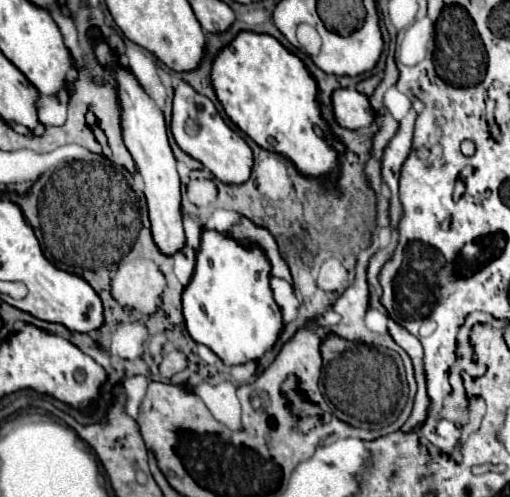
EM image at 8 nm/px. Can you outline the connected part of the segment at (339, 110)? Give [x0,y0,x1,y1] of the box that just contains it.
[332,89,374,129]

